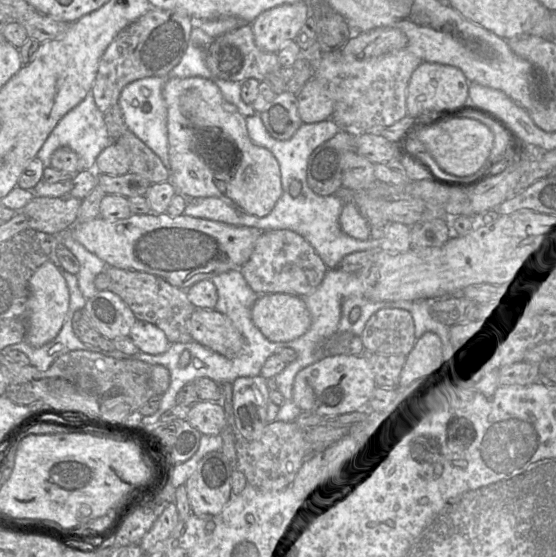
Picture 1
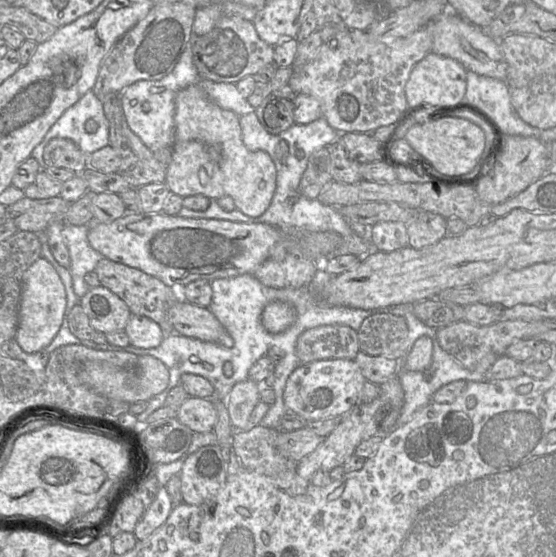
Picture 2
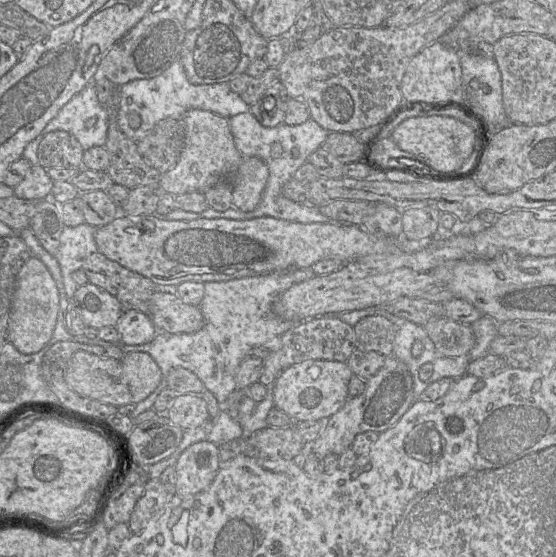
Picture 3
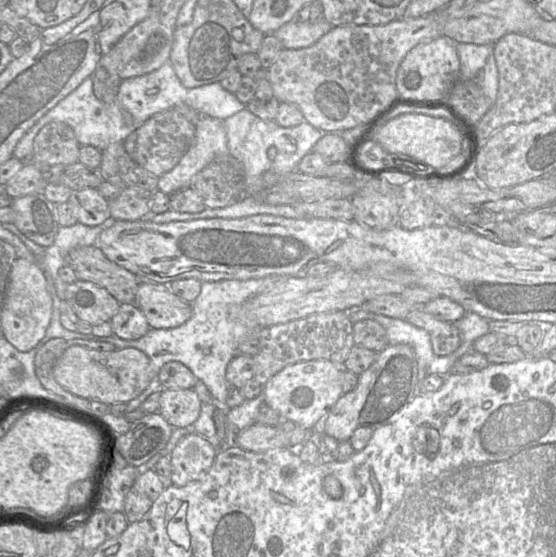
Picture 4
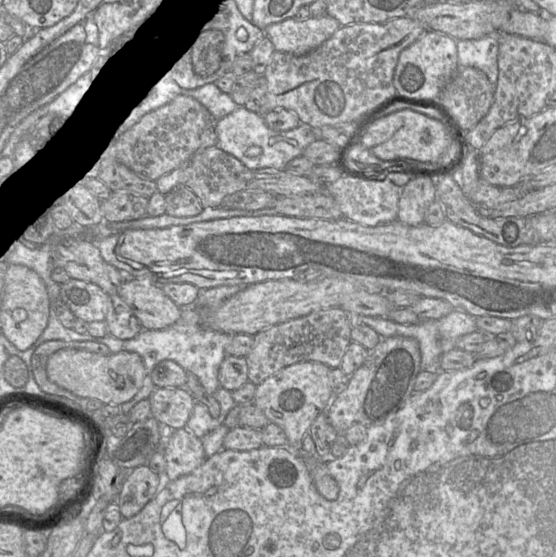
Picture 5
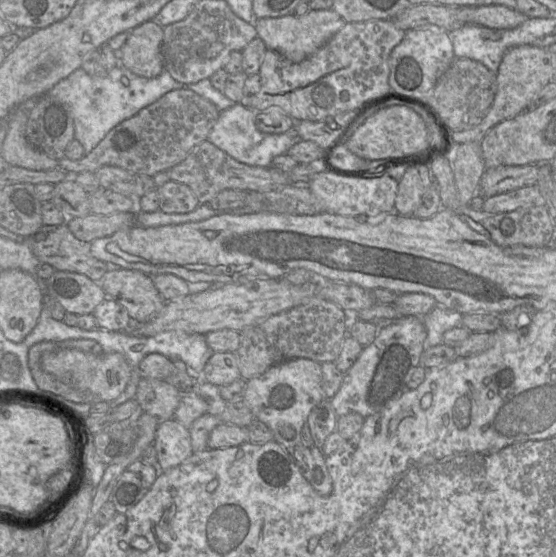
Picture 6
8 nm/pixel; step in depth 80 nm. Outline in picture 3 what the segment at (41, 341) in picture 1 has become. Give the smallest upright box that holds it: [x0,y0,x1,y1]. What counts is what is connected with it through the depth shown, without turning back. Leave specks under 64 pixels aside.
[6,256,59,354]

